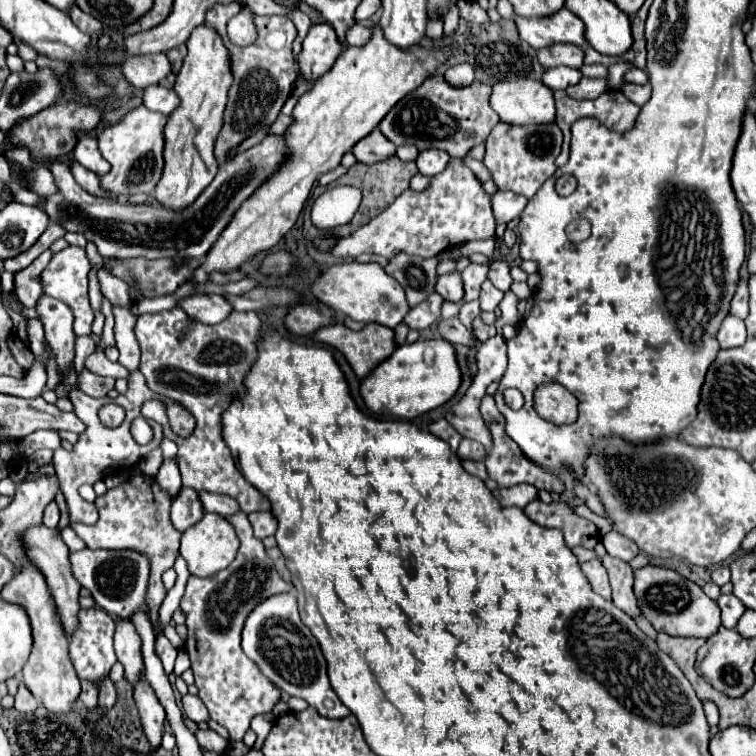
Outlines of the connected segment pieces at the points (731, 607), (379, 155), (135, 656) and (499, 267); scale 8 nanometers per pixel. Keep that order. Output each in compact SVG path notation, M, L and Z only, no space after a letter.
M722 595L718 599L718 605L722 609L722 625L726 629L732 629L738 623L738 619L742 617L742 613L746 611L746 607L734 595Z
M376 129L368 137L360 139L352 149L356 159L360 163L368 163L368 165L376 163L376 161L382 161L382 159L388 159L390 155L394 155L394 151L396 151L396 145L392 145L392 141L388 141L380 133L380 129Z
M118 621L116 623L116 635L114 635L114 649L118 661L124 665L126 679L130 685L136 685L144 671L142 661L142 639L136 633L132 621Z
M498 259L492 263L490 267L490 273L488 273L488 279L492 281L494 287L498 287L500 291L510 291L510 285L512 285L512 277L510 277L510 265L508 261L504 259Z

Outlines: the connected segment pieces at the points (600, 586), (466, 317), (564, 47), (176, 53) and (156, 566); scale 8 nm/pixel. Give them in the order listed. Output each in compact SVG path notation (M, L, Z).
M592 559L592 561L588 561L588 563L582 563L582 571L584 571L584 575L588 577L588 581L592 583L594 591L596 591L598 595L602 595L604 599L610 599L612 589L610 589L610 583L608 583L608 573L606 573L606 569L602 567L600 559Z
M472 301L472 303L464 303L462 309L460 309L460 321L464 327L468 327L470 335L476 339L474 335L474 329L472 329L472 321L480 315L480 307L478 307L478 301Z
M556 43L552 47L538 49L538 61L544 69L560 67L560 65L580 69L582 61L584 61L584 51L582 51L582 47L572 45L572 43Z
M180 45L180 47L174 47L174 49L170 49L170 51L166 53L166 57L168 57L170 65L172 65L172 73L174 73L174 75L180 71L184 55L186 55L186 47L184 47L184 45Z
M138 473L132 475L126 483L108 489L104 495L96 497L96 507L100 513L98 523L92 525L72 525L76 535L86 543L88 549L140 549L152 557L152 573L150 587L147 589L146 602L150 607L150 619L158 625L158 607L166 595L166 587L162 583L162 573L174 567L176 557L180 555L180 537L182 533L170 521L170 495L158 485L152 475Z

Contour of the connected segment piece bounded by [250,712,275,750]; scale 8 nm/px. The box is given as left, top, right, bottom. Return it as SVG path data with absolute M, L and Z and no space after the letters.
M272 712L256 715L250 724L250 728L257 734L257 740L254 744L254 748L259 750L263 746L263 742L266 739L272 725L274 723L274 716Z

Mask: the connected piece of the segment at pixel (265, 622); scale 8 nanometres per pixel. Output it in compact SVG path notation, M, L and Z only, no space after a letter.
M282 593L260 603L246 619L242 631L244 653L260 667L260 671L282 691L308 701L322 717L342 719L350 715L348 707L332 691L326 675L326 659L312 631L302 623L294 593Z

